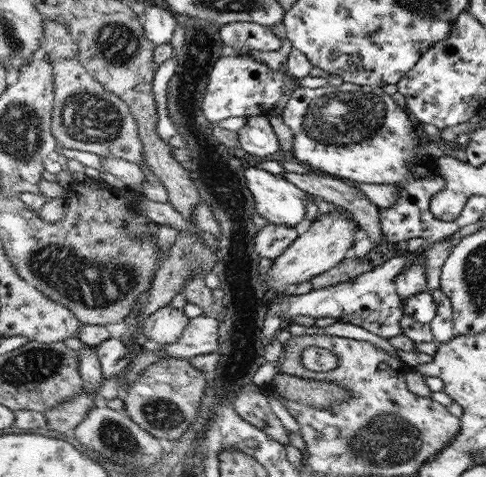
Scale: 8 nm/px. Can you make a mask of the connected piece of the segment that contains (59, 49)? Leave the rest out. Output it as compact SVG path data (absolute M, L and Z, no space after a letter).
M44 18L44 34L40 47L52 62L78 57L79 43L71 37L63 24L47 18Z

